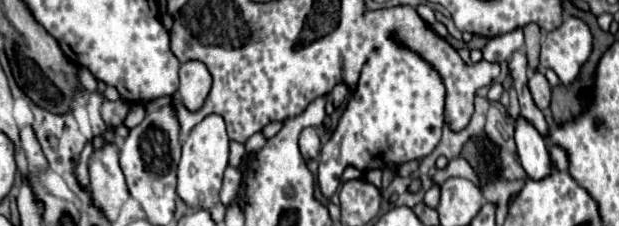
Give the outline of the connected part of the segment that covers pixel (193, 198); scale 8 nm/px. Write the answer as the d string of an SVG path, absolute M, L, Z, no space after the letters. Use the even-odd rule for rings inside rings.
M207 115L201 123L197 123L191 129L189 139L183 145L183 155L181 155L179 173L177 173L179 197L193 209L211 209L213 197L221 189L227 159L229 159L229 137L225 131L225 121L221 115Z

